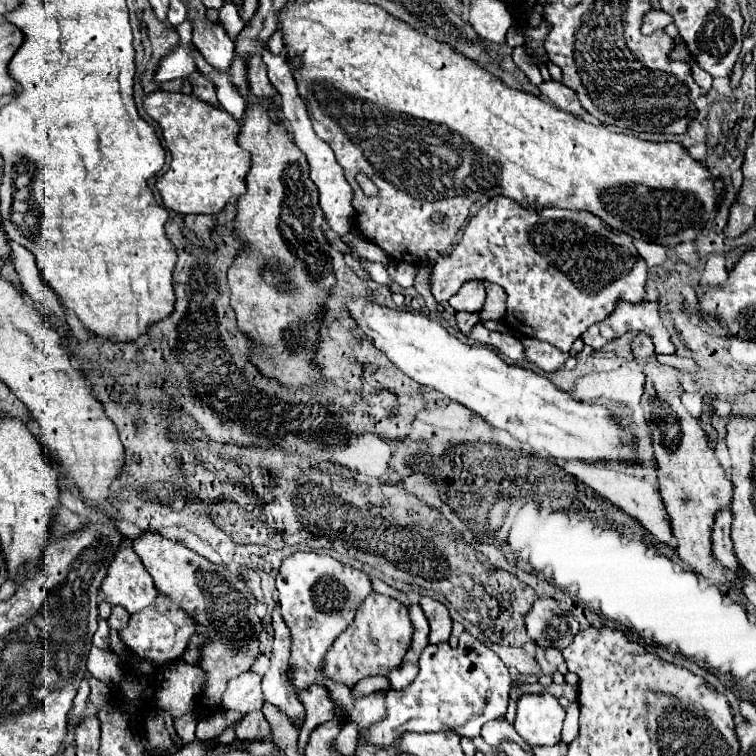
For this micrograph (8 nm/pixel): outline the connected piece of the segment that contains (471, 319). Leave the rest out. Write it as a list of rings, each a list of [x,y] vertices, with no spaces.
[[[458,312],[456,314],[456,320],[458,320],[458,328],[462,330],[462,334],[470,334],[472,326],[480,322],[480,314],[478,312]]]

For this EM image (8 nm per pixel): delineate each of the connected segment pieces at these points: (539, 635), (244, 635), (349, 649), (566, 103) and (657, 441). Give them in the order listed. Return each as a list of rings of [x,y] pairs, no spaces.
[[[538,598],[524,616],[528,636],[540,648],[566,648],[578,634],[578,622],[560,610],[554,598]]]
[[[144,532],[138,540],[134,540],[134,552],[152,574],[158,592],[172,598],[184,612],[192,614],[196,624],[204,628],[202,636],[206,642],[200,650],[198,662],[198,666],[204,670],[204,688],[196,710],[214,712],[214,708],[222,708],[220,702],[226,682],[248,672],[252,662],[260,656],[258,634],[262,632],[262,620],[256,614],[256,598],[240,576],[202,558],[180,542],[166,540],[158,532]]]
[[[372,594],[356,612],[356,618],[350,628],[344,630],[334,642],[334,646],[328,650],[324,660],[324,672],[332,680],[344,682],[348,686],[354,686],[366,676],[384,676],[402,664],[402,658],[410,646],[410,638],[412,622],[408,618],[406,606],[384,594]]]
[[[556,80],[542,82],[542,84],[540,84],[540,92],[542,92],[544,96],[548,96],[548,100],[550,100],[554,106],[558,106],[558,108],[574,114],[574,116],[586,114],[586,110],[580,106],[576,94],[574,94],[570,88],[566,88],[562,82],[556,82]]]
[[[640,332],[632,342],[632,352],[646,374],[646,390],[642,396],[642,408],[650,422],[656,460],[658,460],[658,482],[660,494],[666,504],[668,516],[672,518],[674,536],[678,538],[678,556],[682,562],[692,566],[694,572],[704,578],[734,586],[740,580],[726,574],[726,568],[712,556],[712,526],[718,510],[732,504],[732,482],[720,468],[714,450],[708,446],[706,436],[694,418],[680,402],[680,372],[670,366],[660,366],[654,356],[654,344],[648,334]]]

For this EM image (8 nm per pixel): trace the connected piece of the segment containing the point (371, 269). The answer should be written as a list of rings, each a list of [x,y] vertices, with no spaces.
[[[362,262],[362,268],[372,276],[374,282],[378,284],[384,284],[384,286],[390,286],[392,284],[392,278],[388,276],[388,270],[384,264],[370,264],[370,262]]]

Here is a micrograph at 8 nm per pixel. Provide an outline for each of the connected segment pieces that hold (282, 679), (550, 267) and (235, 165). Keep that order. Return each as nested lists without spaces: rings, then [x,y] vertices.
[[[276,606],[272,616],[274,626],[274,646],[270,654],[270,668],[262,680],[262,692],[266,702],[274,704],[280,712],[284,712],[294,726],[304,722],[304,706],[296,696],[296,688],[288,680],[288,656],[290,656],[290,630],[282,620],[280,608]]]
[[[494,196],[466,224],[456,248],[448,256],[436,260],[432,270],[432,294],[442,304],[456,294],[466,280],[478,278],[500,284],[508,294],[506,324],[510,328],[518,330],[522,336],[538,338],[542,342],[550,342],[562,352],[570,352],[576,338],[580,338],[592,324],[602,322],[612,314],[618,298],[632,304],[642,302],[646,276],[646,262],[638,254],[632,236],[612,230],[594,214],[562,208],[544,208],[538,214],[536,210],[516,206],[510,198]]]
[[[162,90],[146,94],[142,100],[144,100],[146,114],[160,124],[164,142],[172,154],[168,172],[158,176],[156,180],[156,188],[166,208],[176,210],[180,214],[218,214],[232,198],[238,198],[240,194],[244,194],[246,190],[244,178],[250,168],[250,154],[238,146],[236,138],[238,138],[240,126],[224,108],[214,108],[212,104],[202,102],[190,94],[174,94],[174,92],[162,92]]]

